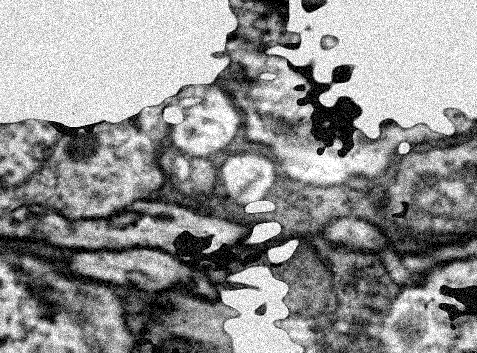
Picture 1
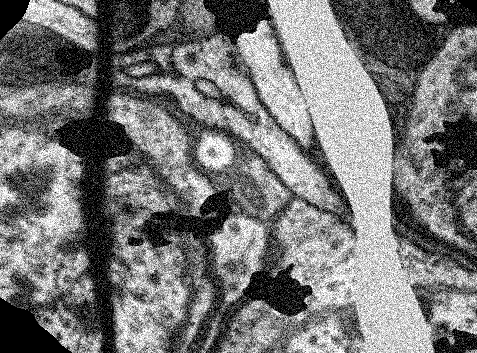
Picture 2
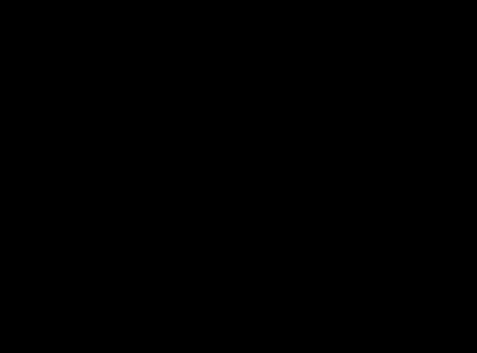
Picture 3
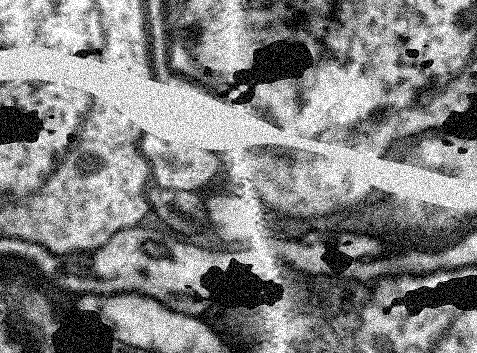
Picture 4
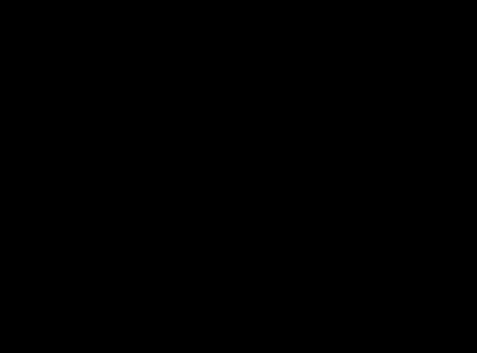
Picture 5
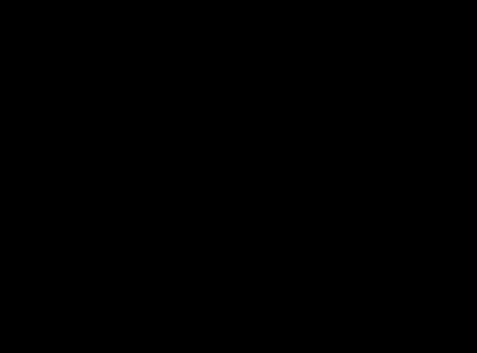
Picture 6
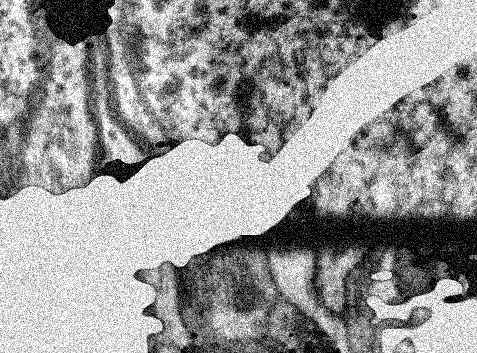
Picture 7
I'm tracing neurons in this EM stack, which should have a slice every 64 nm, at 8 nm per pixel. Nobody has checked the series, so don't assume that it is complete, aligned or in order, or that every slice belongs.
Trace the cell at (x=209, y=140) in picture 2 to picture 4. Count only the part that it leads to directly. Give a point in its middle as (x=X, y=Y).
(x=234, y=217)

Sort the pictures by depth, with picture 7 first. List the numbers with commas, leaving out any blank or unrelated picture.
7, 2, 4, 1

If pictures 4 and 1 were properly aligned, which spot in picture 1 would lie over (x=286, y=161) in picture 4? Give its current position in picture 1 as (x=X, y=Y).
(x=304, y=155)

